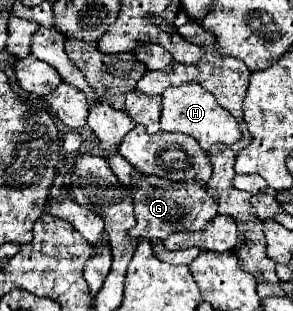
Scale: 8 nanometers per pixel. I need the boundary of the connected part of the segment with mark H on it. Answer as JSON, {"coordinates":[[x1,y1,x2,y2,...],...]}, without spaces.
{"coordinates":[[185,82,173,88,167,88,163,94,163,108,161,108,161,130,167,132,181,132,189,134,199,140,201,148,205,152,211,150,211,146,233,146,241,140,241,130,235,118,217,104,217,100,197,82]]}

